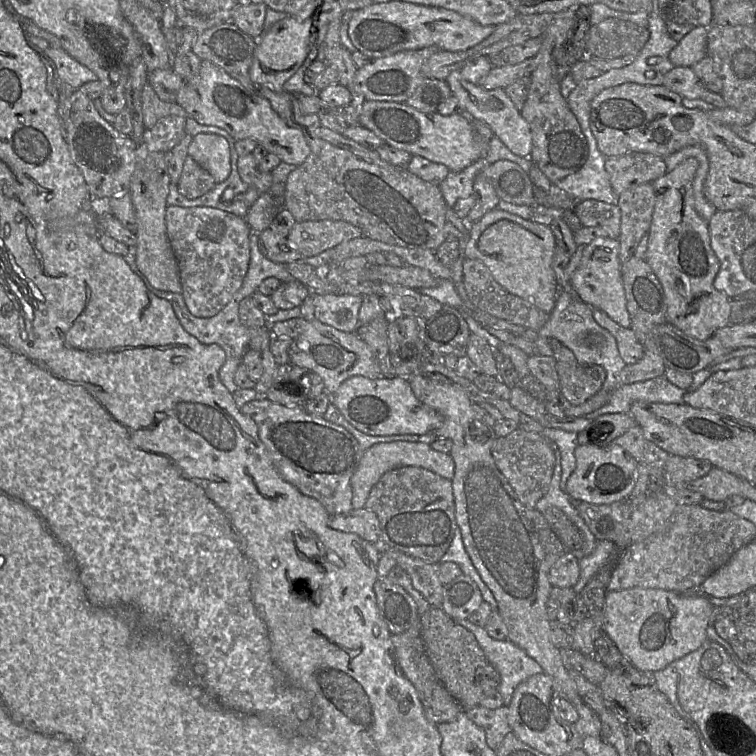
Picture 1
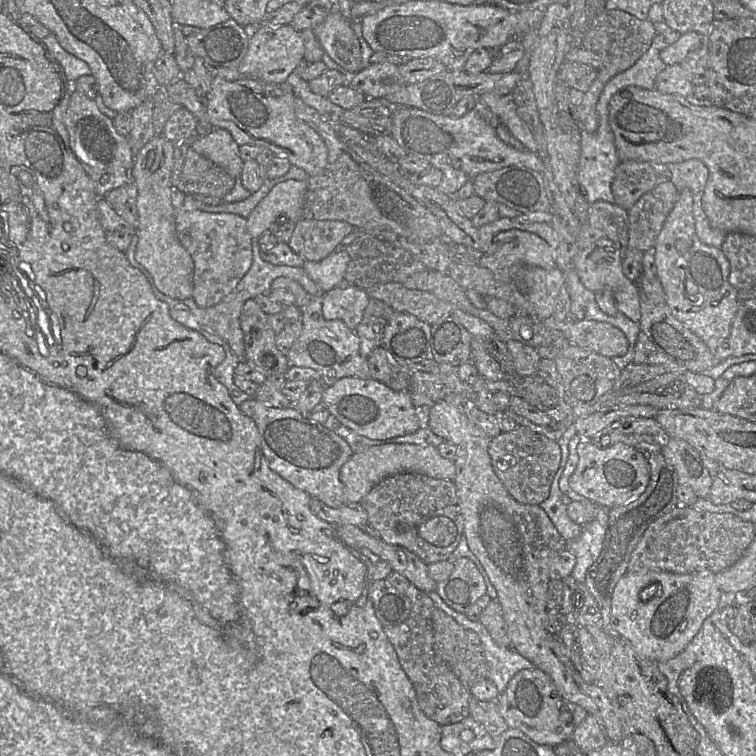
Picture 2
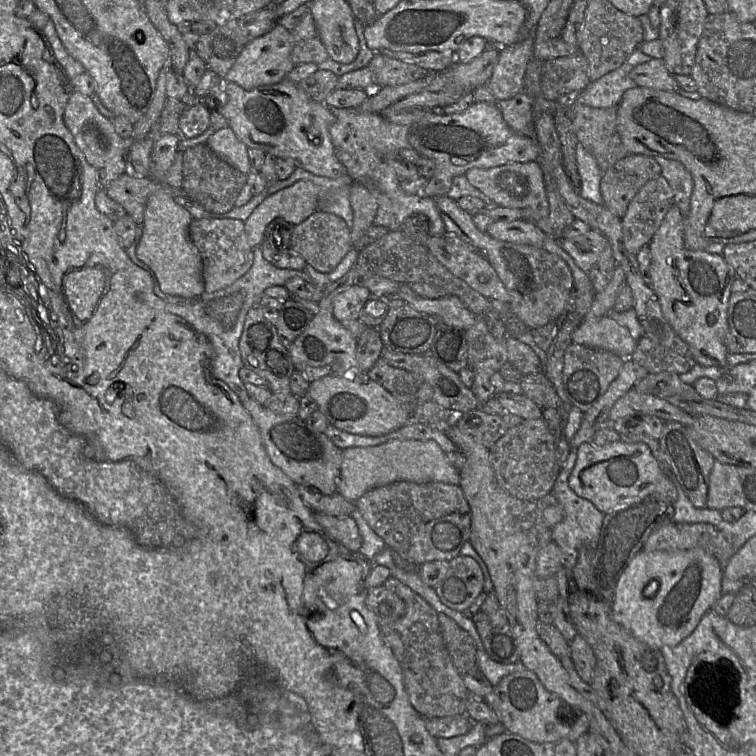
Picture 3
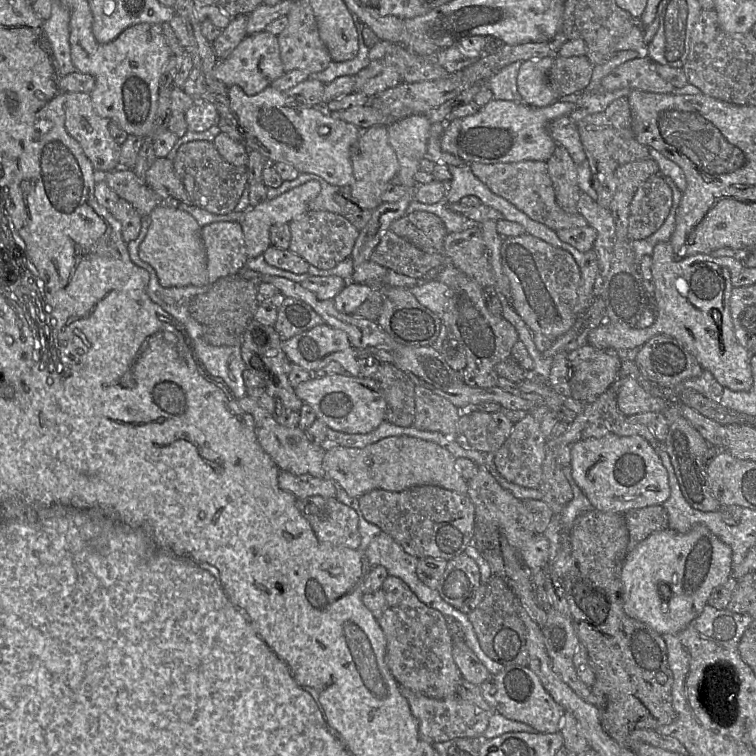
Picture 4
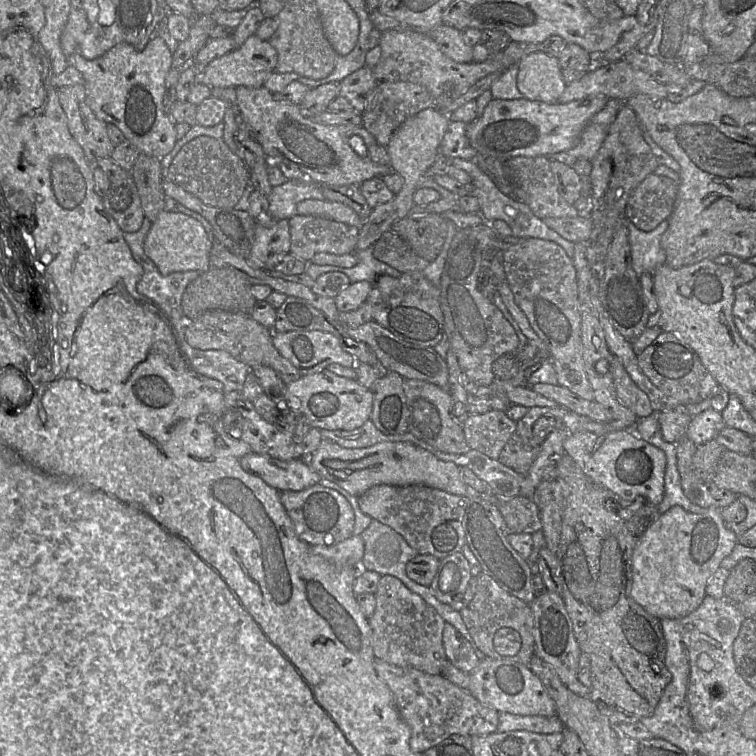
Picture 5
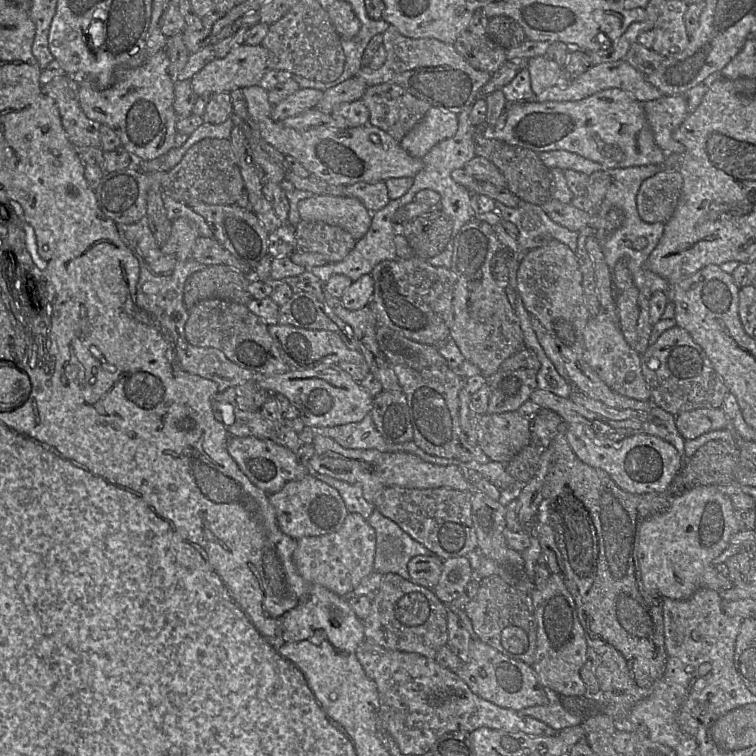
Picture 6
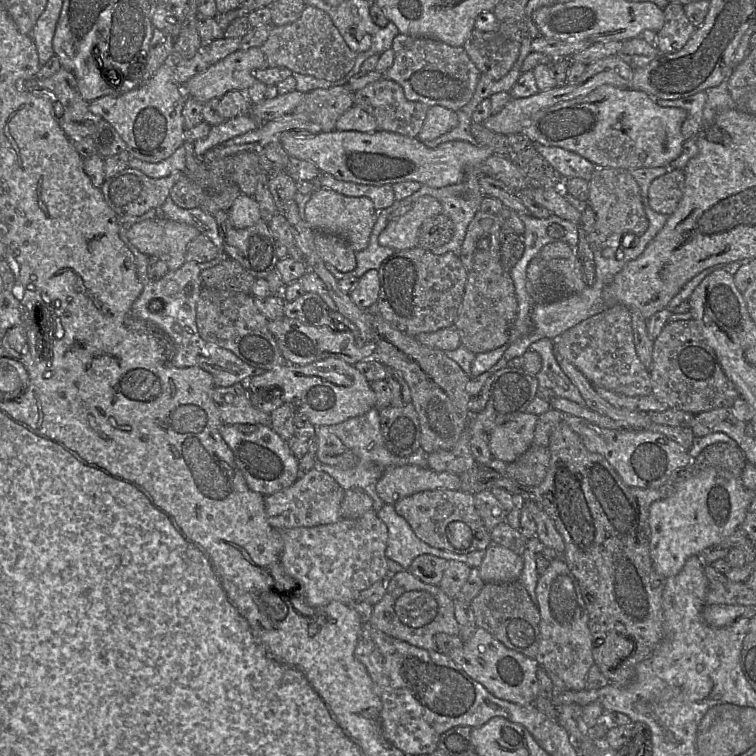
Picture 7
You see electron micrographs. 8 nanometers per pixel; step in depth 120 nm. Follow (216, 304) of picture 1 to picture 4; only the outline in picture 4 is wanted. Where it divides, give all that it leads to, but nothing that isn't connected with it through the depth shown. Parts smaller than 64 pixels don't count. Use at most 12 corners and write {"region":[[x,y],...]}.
{"region":[[238,222],[201,228],[208,282],[239,273],[248,256]]}

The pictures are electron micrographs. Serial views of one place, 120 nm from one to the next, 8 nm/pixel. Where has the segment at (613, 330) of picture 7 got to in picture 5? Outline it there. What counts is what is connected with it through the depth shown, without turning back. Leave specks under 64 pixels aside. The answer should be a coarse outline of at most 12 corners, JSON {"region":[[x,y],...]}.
{"region":[[615,355],[608,364],[616,394],[638,418],[655,412]]}

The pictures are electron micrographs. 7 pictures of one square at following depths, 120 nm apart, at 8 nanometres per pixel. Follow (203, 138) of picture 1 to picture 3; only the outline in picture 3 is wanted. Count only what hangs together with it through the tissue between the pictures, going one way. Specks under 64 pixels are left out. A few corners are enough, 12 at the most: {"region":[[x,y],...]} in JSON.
{"region":[[230,127],[216,130],[205,143],[242,173],[251,166],[248,147]]}

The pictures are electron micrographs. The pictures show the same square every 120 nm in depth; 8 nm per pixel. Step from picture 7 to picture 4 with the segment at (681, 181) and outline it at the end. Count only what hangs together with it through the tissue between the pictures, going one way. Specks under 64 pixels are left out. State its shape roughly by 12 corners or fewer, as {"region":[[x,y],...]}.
{"region":[[661,175],[636,191],[630,241],[648,238],[666,221],[673,192]]}

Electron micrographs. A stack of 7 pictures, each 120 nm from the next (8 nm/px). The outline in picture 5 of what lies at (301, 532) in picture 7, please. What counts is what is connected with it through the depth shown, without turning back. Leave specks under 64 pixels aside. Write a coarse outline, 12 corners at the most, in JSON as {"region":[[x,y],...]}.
{"region":[[361,535],[331,546],[310,545],[313,554],[337,565],[360,567]]}

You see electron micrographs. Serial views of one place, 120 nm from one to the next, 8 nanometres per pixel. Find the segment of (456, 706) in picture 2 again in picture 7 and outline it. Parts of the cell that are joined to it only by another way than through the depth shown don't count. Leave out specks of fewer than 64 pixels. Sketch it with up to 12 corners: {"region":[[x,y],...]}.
{"region":[[410,571],[388,577],[368,624],[436,650],[459,636],[454,599]]}

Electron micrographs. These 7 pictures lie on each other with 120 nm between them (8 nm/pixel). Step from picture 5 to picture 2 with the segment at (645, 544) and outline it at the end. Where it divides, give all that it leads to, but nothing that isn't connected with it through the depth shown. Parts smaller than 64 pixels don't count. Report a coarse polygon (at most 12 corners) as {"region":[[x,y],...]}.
{"region":[[706,570],[626,572],[611,632],[657,663],[718,610]]}

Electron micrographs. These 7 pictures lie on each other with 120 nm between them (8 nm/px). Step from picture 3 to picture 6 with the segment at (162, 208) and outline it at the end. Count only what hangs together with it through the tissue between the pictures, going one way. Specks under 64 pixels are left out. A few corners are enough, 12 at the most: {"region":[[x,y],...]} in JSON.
{"region":[[188,218],[171,222],[161,252],[180,261],[193,259],[200,236]]}

